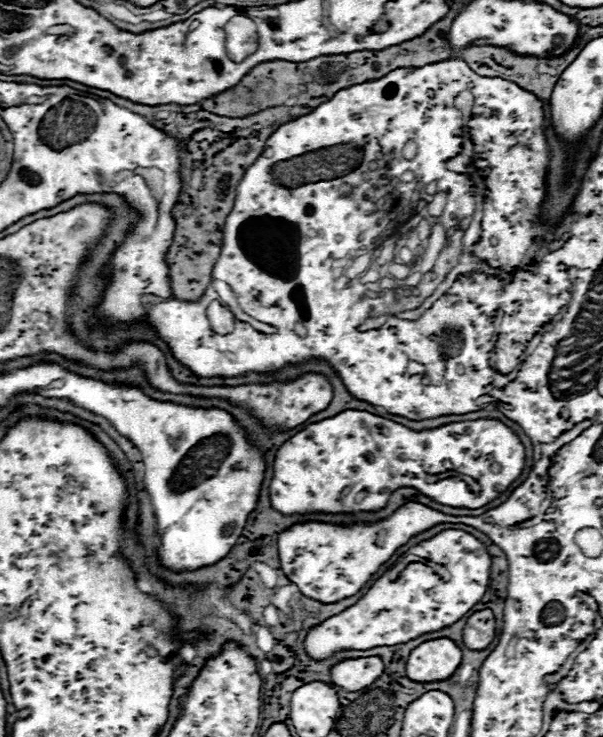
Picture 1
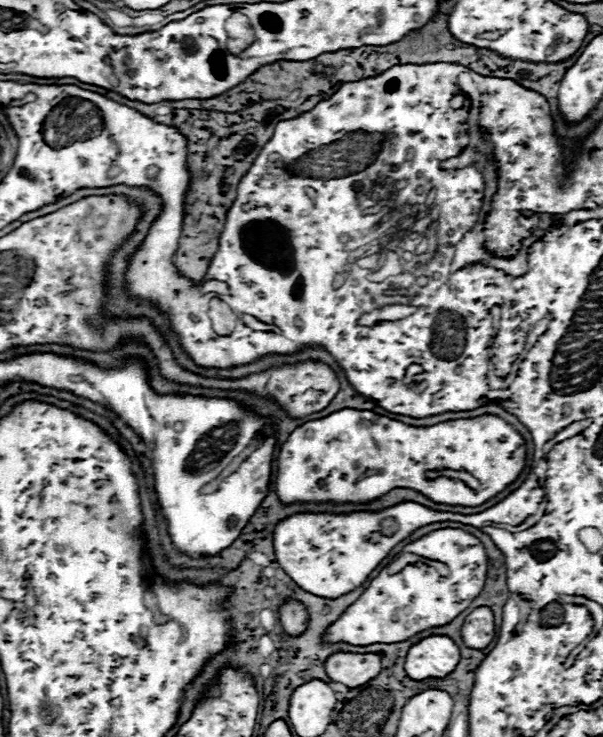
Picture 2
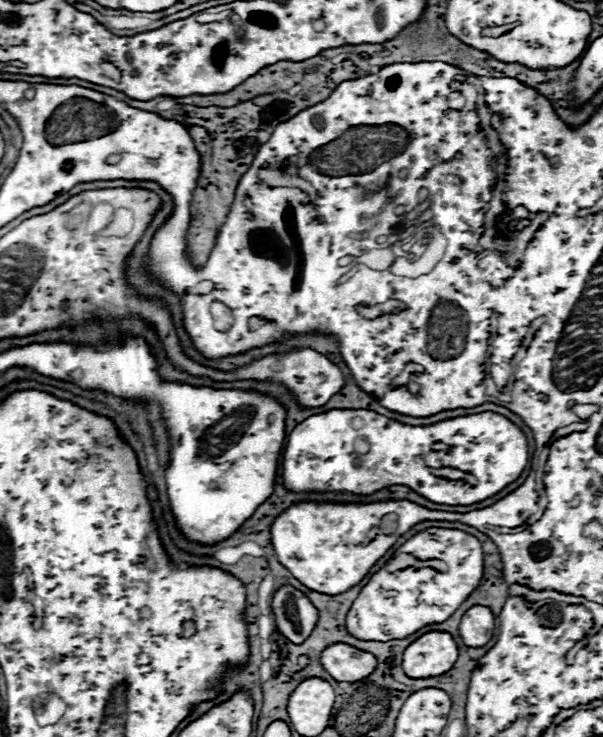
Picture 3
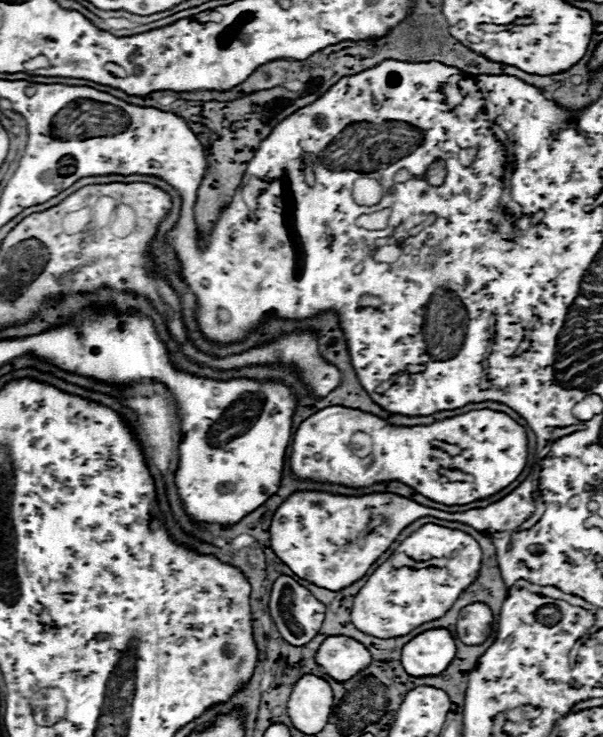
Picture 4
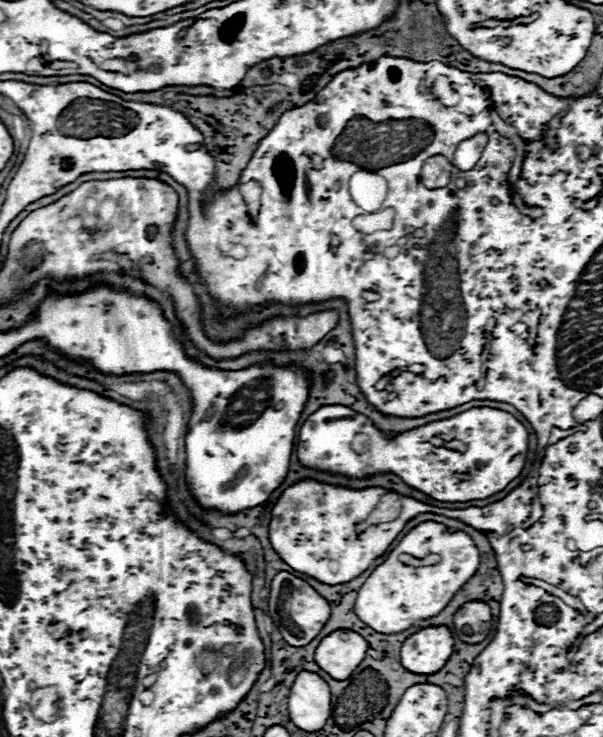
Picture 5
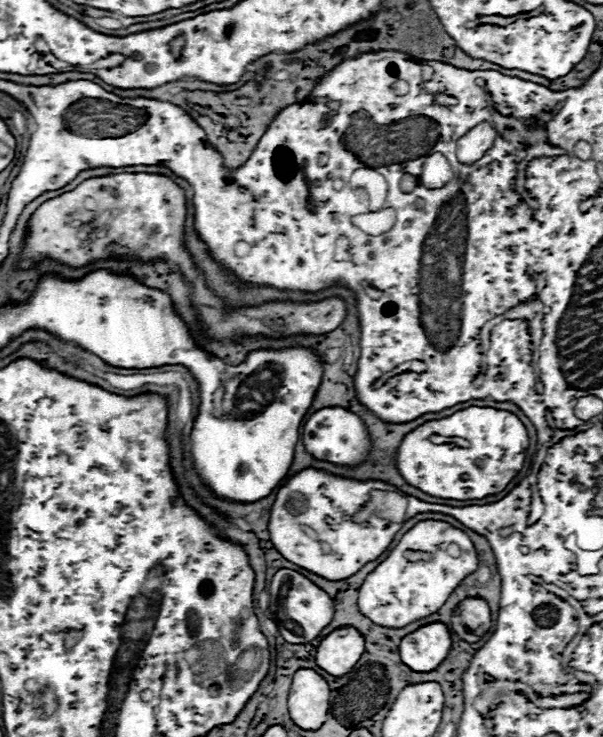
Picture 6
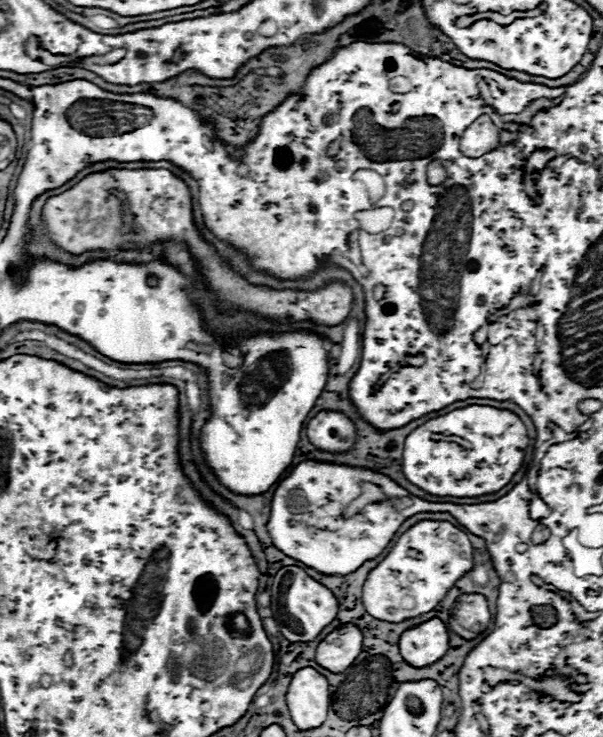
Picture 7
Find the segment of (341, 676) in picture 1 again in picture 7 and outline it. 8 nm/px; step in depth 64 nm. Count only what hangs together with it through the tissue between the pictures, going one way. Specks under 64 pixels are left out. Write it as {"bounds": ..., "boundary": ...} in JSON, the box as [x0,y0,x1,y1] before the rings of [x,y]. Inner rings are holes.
{"bounds":[316,624,364,674],"boundary":[[[344,624],[330,632],[316,648],[316,662],[338,674],[344,672],[362,652],[364,638],[362,632],[354,624]]]}

